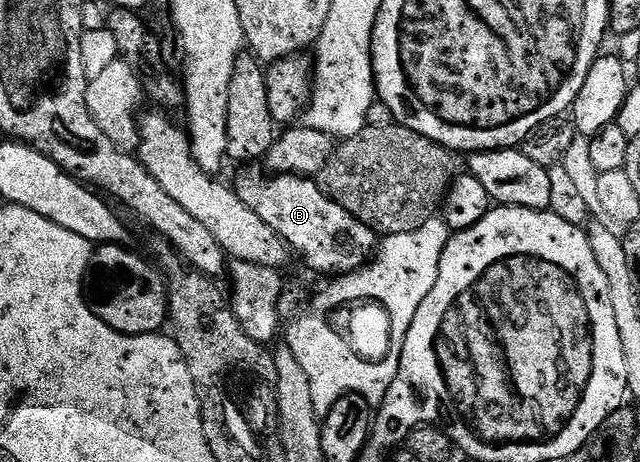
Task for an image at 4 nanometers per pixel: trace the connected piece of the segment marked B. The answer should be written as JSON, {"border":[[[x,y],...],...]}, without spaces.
{"border":[[[274,174],[273,179],[264,179],[261,175],[245,175],[238,183],[235,183],[235,190],[243,205],[251,209],[271,229],[285,242],[286,247],[294,256],[302,255],[305,263],[313,271],[318,271],[325,277],[336,277],[339,275],[350,275],[352,271],[358,271],[361,267],[366,266],[374,258],[375,252],[379,246],[379,236],[363,221],[351,217],[343,205],[331,201],[321,192],[321,186],[312,178],[302,177],[299,175],[278,175]]]}

